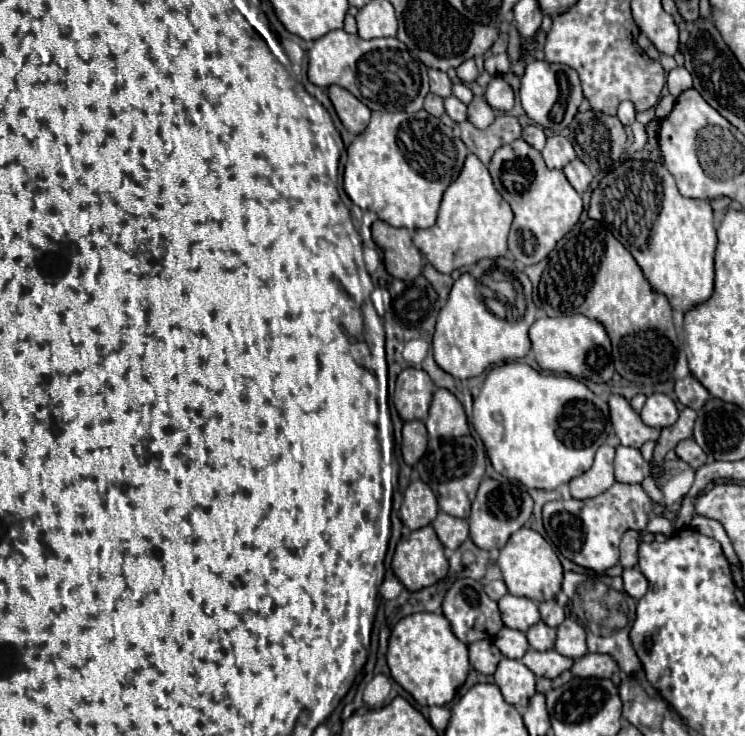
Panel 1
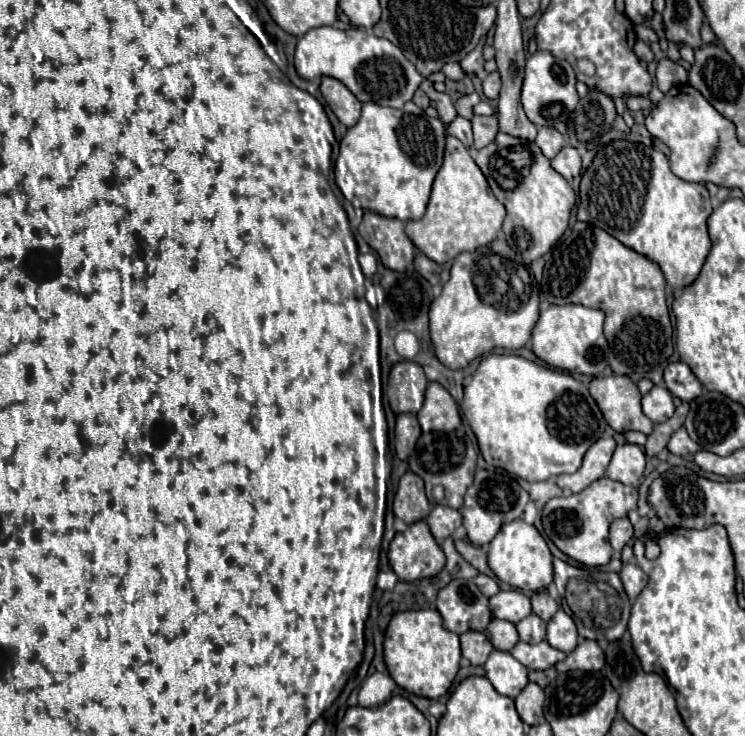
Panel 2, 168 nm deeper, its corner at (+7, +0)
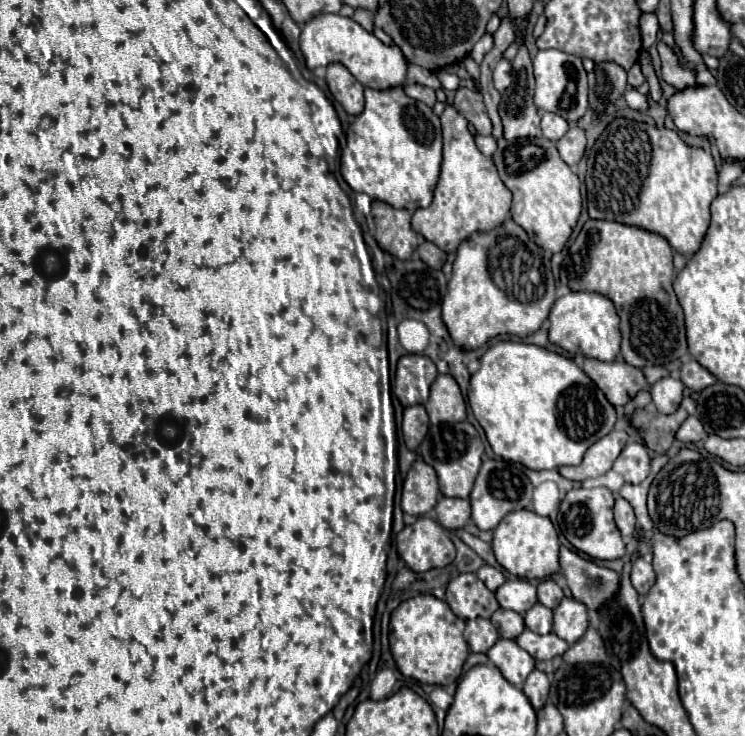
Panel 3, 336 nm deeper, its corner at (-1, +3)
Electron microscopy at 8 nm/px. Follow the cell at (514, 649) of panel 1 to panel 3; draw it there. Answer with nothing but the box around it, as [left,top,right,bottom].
[491,609,525,639]

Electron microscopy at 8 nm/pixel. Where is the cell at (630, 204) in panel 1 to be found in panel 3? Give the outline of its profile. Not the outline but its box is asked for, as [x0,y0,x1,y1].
[585,119,717,255]

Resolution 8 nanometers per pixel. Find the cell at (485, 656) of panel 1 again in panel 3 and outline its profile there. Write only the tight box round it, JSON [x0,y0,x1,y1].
[465,617,499,653]

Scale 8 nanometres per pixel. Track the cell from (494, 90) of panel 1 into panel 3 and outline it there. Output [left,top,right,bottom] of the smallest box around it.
[493,59,511,93]

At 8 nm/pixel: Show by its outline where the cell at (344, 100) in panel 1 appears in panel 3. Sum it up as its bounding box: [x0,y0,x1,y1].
[327,63,365,115]

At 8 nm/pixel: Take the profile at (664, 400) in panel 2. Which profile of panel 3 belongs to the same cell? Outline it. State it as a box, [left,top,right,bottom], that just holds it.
[651,377,685,413]

